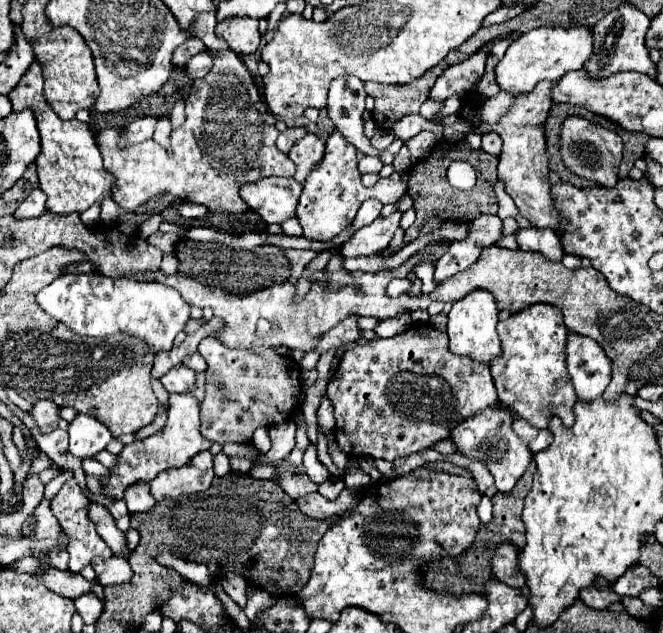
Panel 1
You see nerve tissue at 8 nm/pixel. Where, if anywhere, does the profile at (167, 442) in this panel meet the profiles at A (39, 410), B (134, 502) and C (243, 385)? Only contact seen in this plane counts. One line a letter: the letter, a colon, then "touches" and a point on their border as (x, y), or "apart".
A: apart
B: touches (132, 483)
C: touches (199, 426)

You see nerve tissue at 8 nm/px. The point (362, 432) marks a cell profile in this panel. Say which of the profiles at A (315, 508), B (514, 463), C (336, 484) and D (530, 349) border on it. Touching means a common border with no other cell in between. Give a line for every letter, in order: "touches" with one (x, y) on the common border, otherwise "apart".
A: apart
B: touches (473, 416)
C: apart
D: touches (494, 385)

